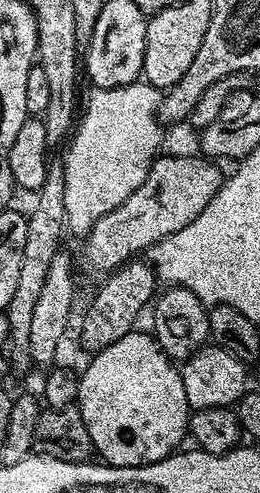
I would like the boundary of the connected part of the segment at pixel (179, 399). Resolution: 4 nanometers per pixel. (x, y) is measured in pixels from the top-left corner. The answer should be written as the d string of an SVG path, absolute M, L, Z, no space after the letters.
M139 333L121 336L117 344L98 351L79 379L77 408L85 420L85 428L89 428L92 447L108 466L148 466L160 462L176 453L179 441L189 434L189 407L180 367L167 357L155 337Z

